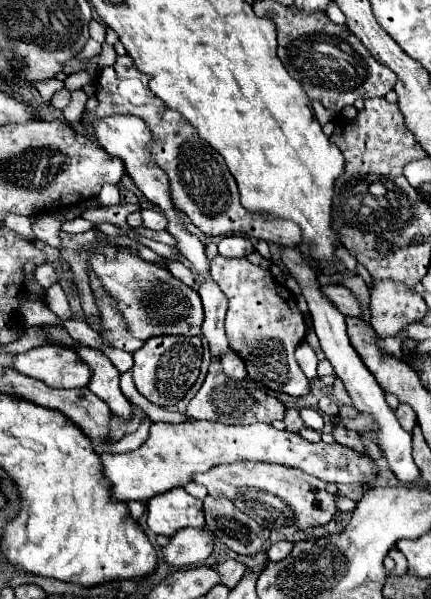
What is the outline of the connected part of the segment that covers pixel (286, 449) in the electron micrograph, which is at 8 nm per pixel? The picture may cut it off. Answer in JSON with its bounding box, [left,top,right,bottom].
[101,420,377,500]

